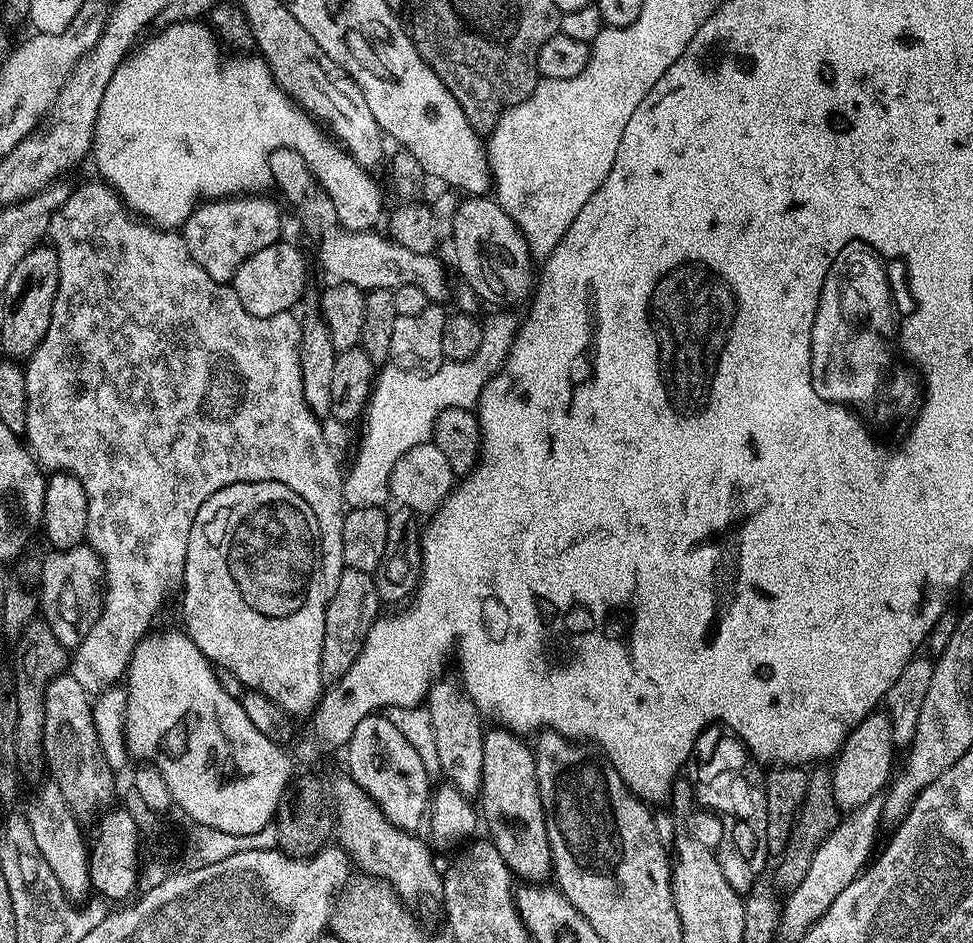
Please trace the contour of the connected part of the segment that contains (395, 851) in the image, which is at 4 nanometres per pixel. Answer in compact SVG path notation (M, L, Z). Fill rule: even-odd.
M343 778L334 784L334 812L338 817L338 830L340 826L340 836L343 847L346 849L349 857L357 865L360 864L365 868L367 875L372 878L379 877L379 879L387 882L388 885L400 895L400 899L405 902L413 902L412 900L420 900L423 896L439 897L442 892L442 872L436 864L432 861L434 855L433 849L429 847L423 839L420 840L408 830L401 830L395 828L393 824L389 824L380 814L379 808L373 803L371 799L362 791L351 778Z

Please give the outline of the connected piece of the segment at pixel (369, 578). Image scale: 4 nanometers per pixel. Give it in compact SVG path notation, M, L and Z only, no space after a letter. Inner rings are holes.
M345 568L338 578L338 586L327 597L324 606L326 630L322 638L322 662L320 678L325 685L336 684L344 677L346 670L354 666L366 638L370 634L372 624L382 612L382 601L376 593L376 582L371 572Z

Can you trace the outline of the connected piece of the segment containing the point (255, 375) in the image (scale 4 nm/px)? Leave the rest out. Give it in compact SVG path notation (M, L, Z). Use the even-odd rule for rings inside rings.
M99 182L100 184L84 184L81 188L73 187L68 193L66 202L54 214L52 226L50 229L50 244L55 248L58 254L58 270L60 277L58 278L58 294L54 302L54 314L50 318L50 330L46 334L46 338L42 338L42 342L33 350L31 356L27 357L26 367L24 368L24 377L26 378L26 426L23 435L26 437L27 447L33 456L45 469L55 470L58 472L70 472L78 478L78 482L82 482L82 486L86 490L86 498L88 499L88 535L87 543L100 556L100 561L104 563L104 607L100 613L100 617L94 622L94 626L90 626L90 634L86 634L86 638L82 638L82 642L71 653L70 656L70 674L74 678L78 678L78 686L82 686L85 692L89 694L99 694L105 688L113 687L117 683L116 680L125 675L129 664L132 663L132 656L136 652L136 646L141 640L145 639L146 631L144 627L151 622L156 616L156 611L167 602L168 599L175 597L181 591L184 582L184 563L186 562L186 546L190 542L190 526L194 526L194 518L198 514L198 510L202 510L202 506L211 496L218 494L218 490L222 490L226 486L234 486L242 482L278 482L282 486L289 488L296 480L300 480L300 472L316 472L316 464L318 458L324 458L324 447L326 450L334 450L333 445L329 443L324 436L324 432L320 429L321 421L308 408L308 403L304 401L302 394L302 370L300 369L300 341L302 339L301 321L295 320L292 312L283 312L282 314L274 314L273 316L255 316L246 310L246 306L242 306L242 302L238 302L238 294L232 289L231 283L220 284L214 278L210 278L210 274L206 274L206 270L202 270L202 266L198 266L198 262L194 262L194 258L190 254L190 250L186 246L183 235L179 231L169 230L159 227L151 222L141 222L134 218L127 204L120 199L119 192L107 182Z

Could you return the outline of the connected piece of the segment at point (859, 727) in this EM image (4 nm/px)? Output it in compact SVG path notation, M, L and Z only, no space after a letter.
M875 710L869 712L867 716L863 716L855 724L835 757L834 763L836 765L831 765L830 768L834 798L840 809L861 808L866 802L877 799L885 791L886 785L893 775L892 751L894 751L892 723L887 711Z

